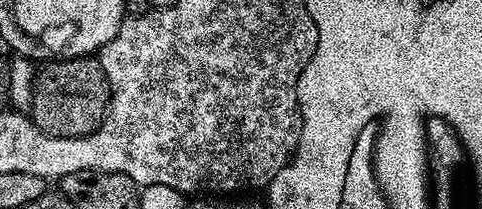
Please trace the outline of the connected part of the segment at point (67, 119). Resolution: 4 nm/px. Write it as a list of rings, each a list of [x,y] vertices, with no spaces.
[[[98,58],[57,59],[47,61],[38,68],[35,84],[32,86],[32,101],[29,118],[47,135],[53,137],[81,137],[93,133],[107,116],[107,106],[111,103],[111,86],[101,69]]]

